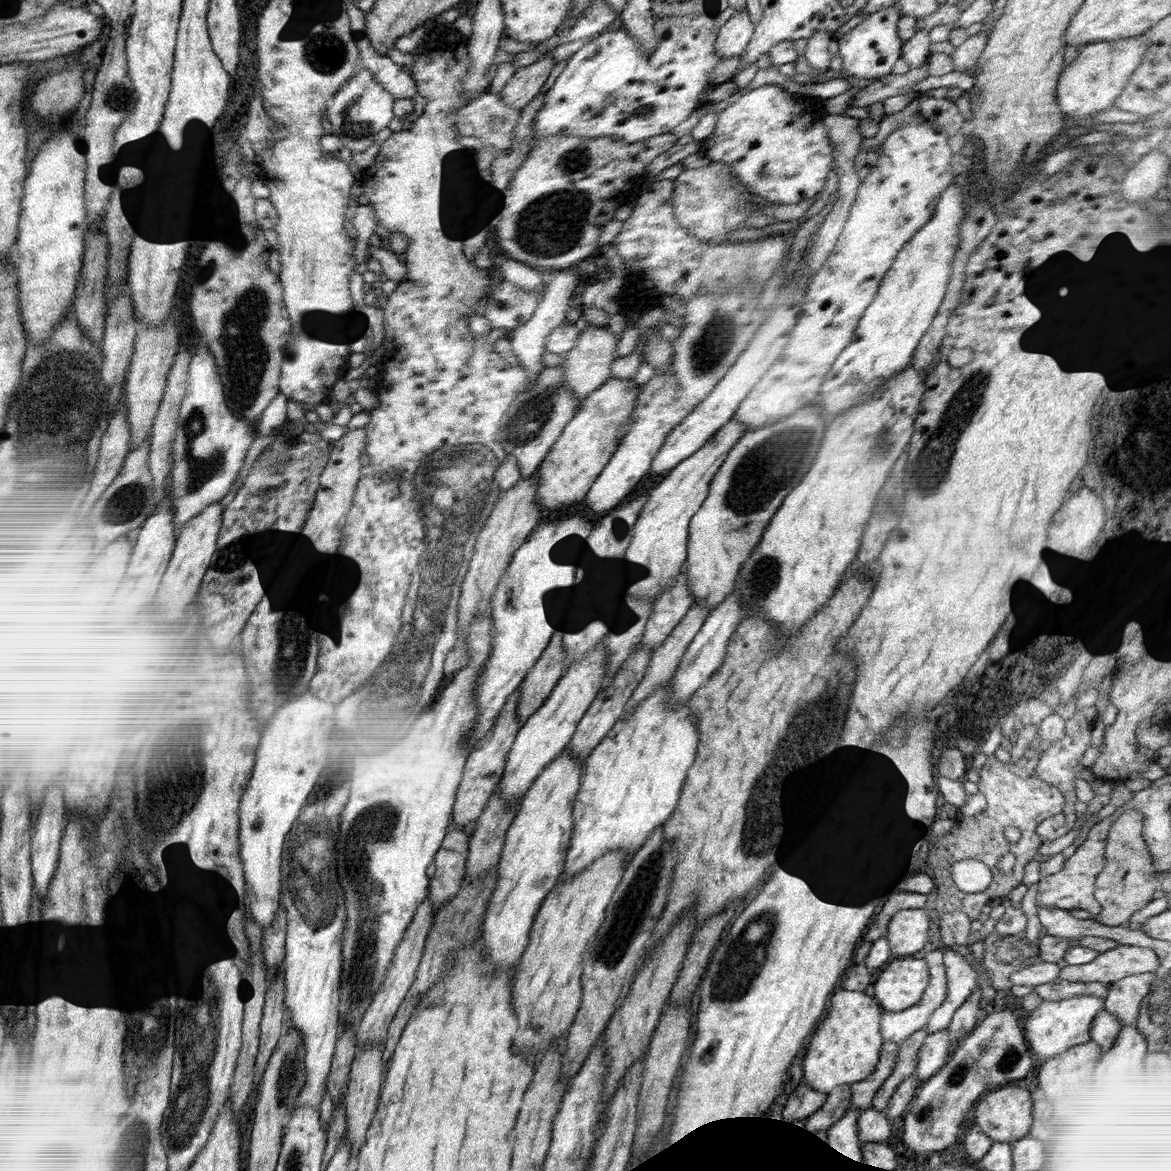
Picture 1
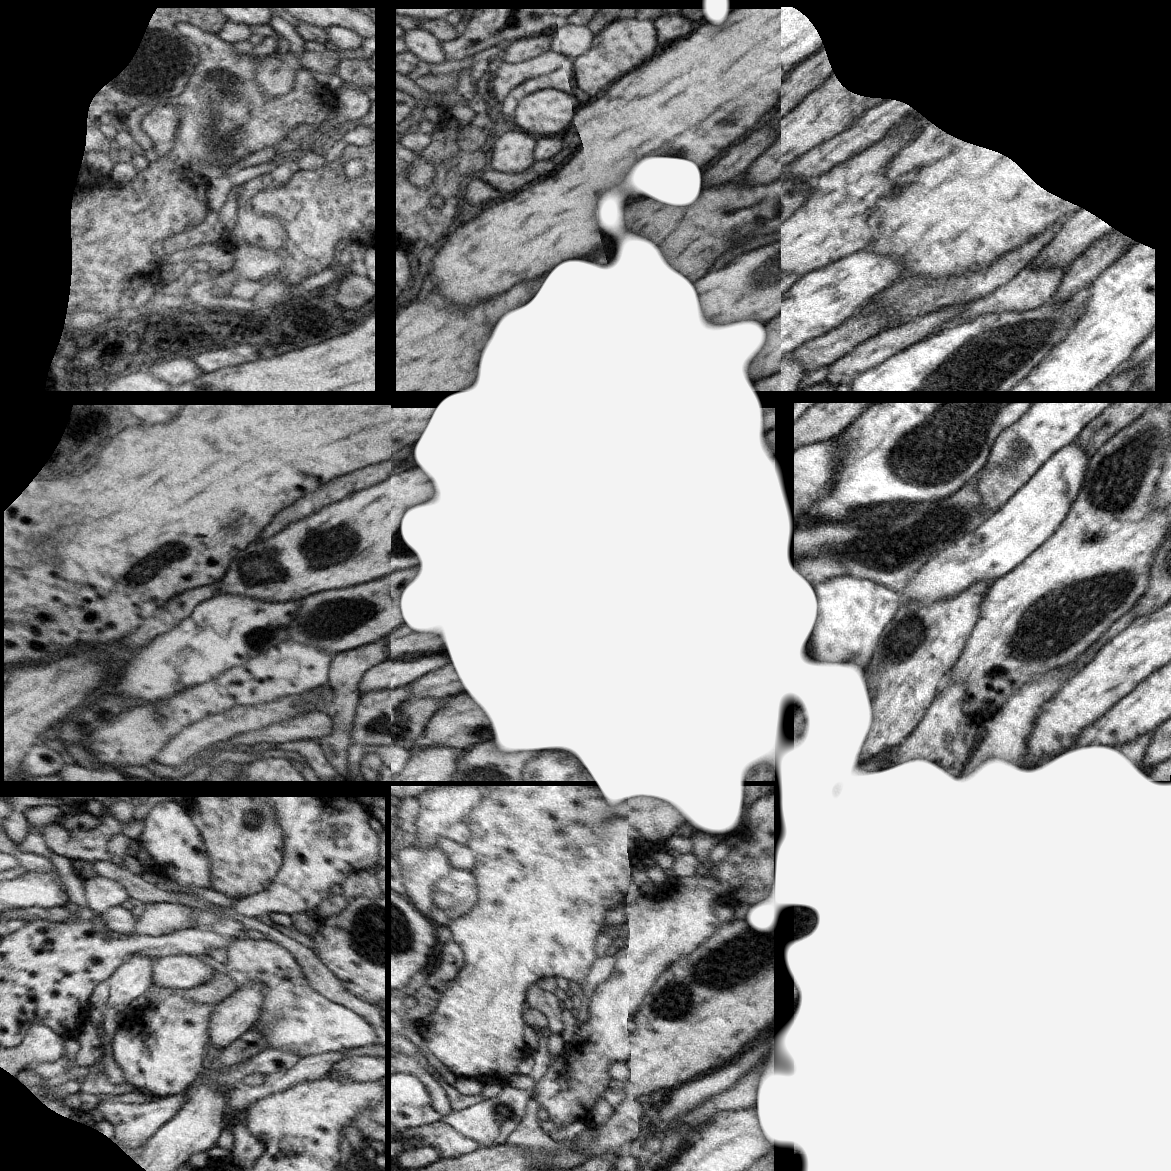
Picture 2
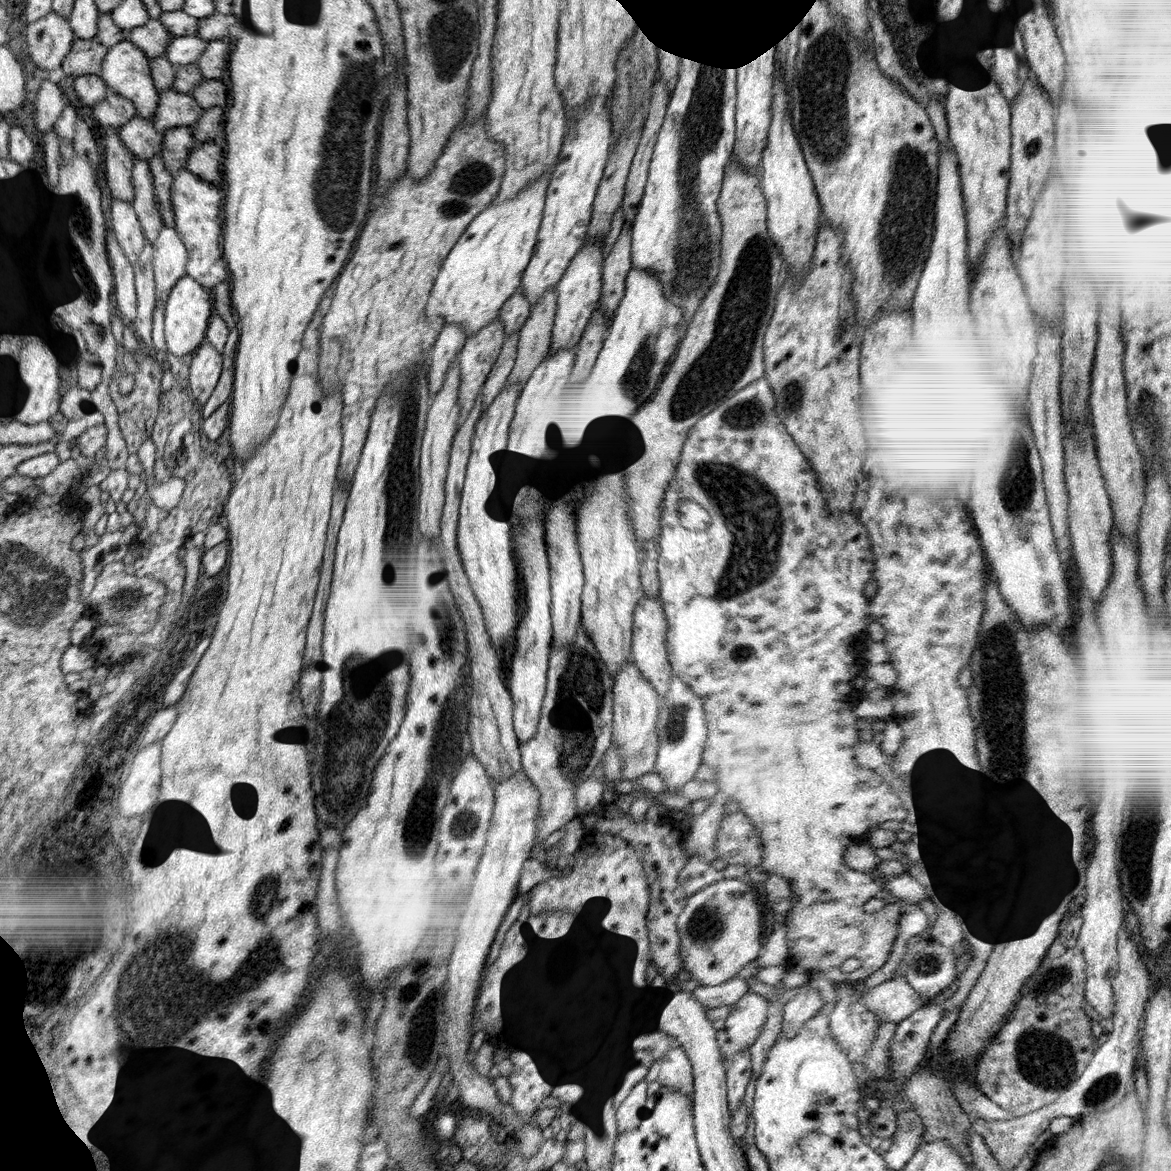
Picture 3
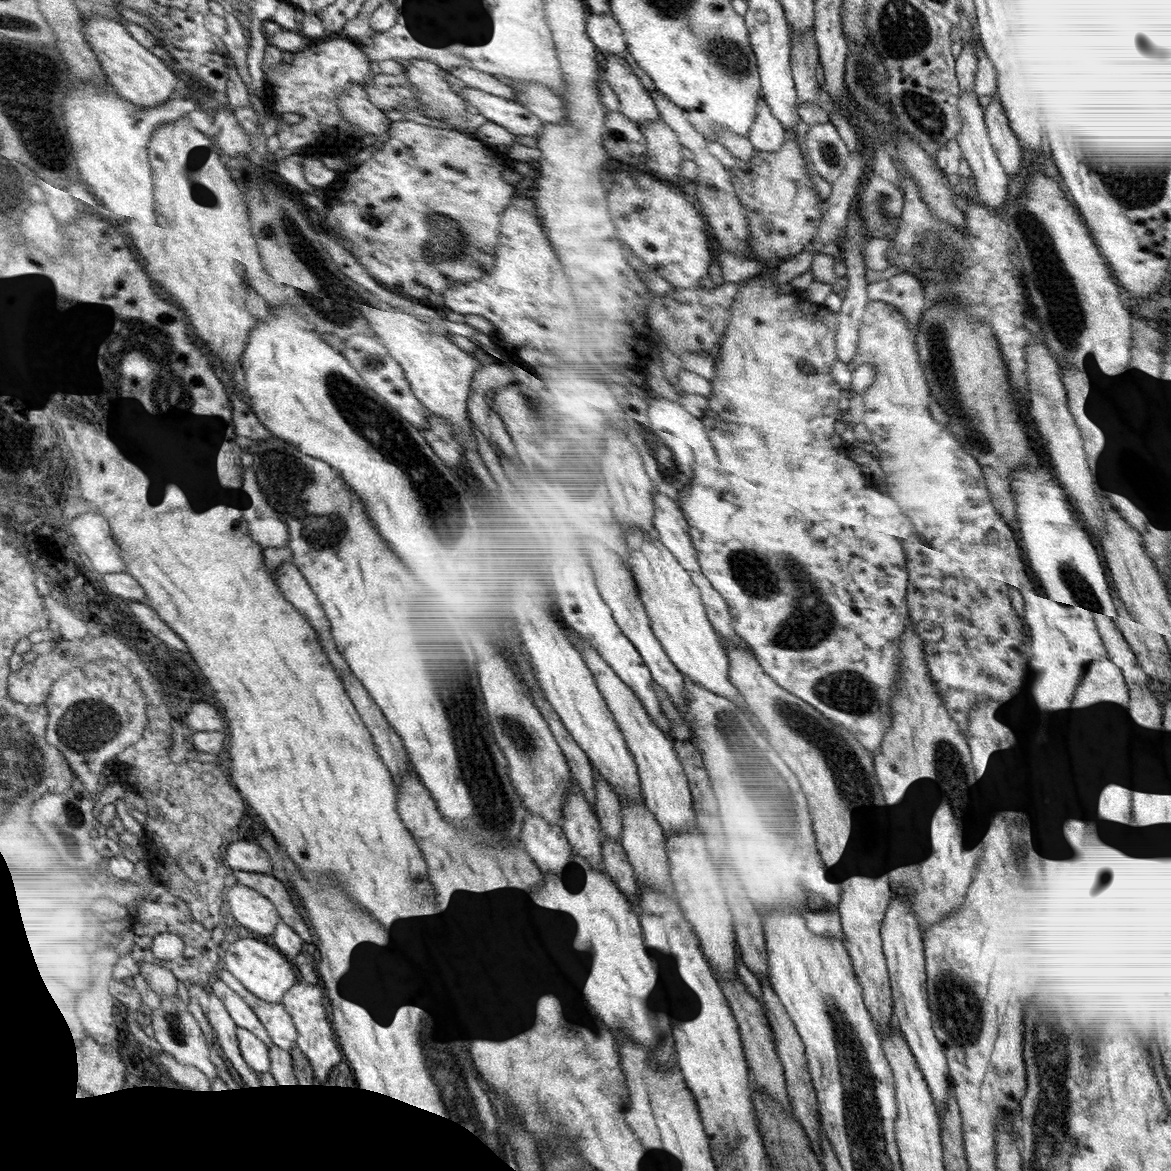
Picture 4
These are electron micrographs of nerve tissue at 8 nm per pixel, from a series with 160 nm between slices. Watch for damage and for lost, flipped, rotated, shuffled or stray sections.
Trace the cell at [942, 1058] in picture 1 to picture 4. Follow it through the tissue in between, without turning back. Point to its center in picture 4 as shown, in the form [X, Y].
[252, 1051]

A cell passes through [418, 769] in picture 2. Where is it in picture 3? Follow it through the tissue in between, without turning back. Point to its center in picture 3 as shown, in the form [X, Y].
[634, 734]

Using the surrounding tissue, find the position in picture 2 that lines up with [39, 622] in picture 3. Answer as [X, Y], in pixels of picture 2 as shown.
[198, 167]

